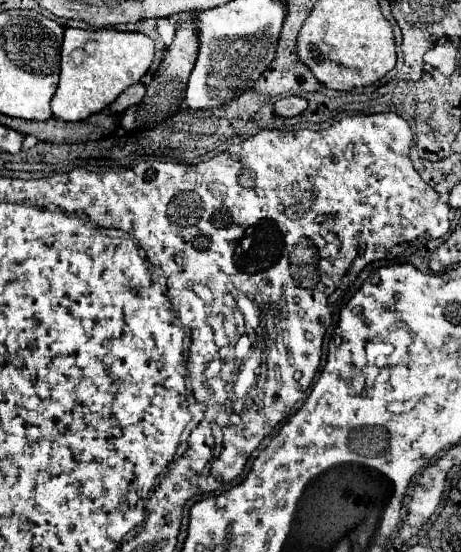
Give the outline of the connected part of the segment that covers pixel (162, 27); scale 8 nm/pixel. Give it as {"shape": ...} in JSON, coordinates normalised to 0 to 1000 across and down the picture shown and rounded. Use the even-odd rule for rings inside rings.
{"shape":[[[341,34],[341,60],[345,60],[349,74],[367,85],[367,78],[375,74],[375,63],[380,63],[380,49],[367,34]]]}

